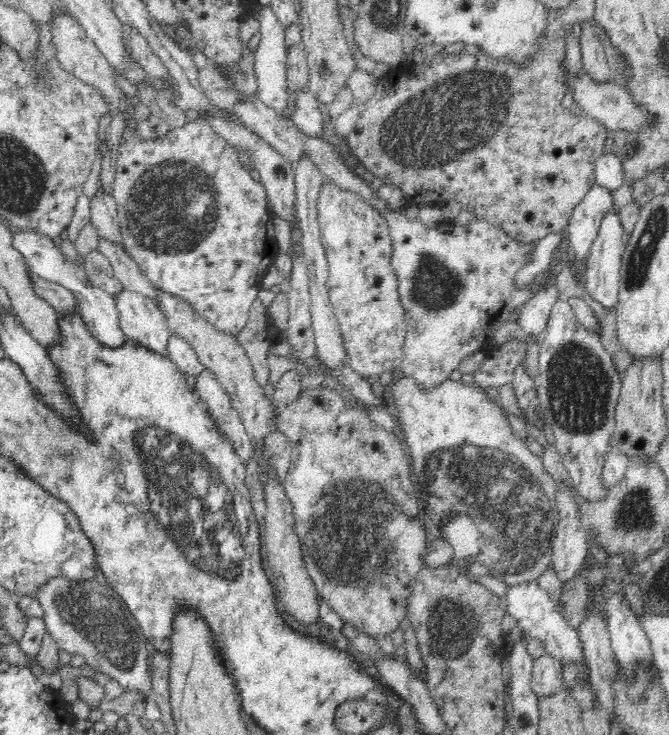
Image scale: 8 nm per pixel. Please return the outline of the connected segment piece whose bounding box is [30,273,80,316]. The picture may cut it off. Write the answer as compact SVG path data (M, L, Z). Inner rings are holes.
M30 273L30 279L34 283L34 293L36 293L36 296L54 307L60 315L66 316L72 313L80 313L78 301L76 301L76 297L68 289L60 284L43 280L33 273Z

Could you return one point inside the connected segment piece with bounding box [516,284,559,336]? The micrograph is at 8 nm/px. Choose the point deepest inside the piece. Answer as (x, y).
(533, 317)

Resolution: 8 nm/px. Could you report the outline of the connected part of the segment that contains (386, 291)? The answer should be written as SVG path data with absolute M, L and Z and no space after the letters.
M330 182L320 186L316 209L329 265L327 290L338 318L347 363L364 378L395 372L404 361L407 325L399 302L398 276L391 264L393 240L388 222L358 193Z

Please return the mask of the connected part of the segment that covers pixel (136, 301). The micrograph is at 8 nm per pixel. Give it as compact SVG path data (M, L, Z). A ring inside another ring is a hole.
M125 289L114 298L120 317L120 329L126 339L167 356L165 348L173 334L168 329L168 318L157 304L138 292Z

